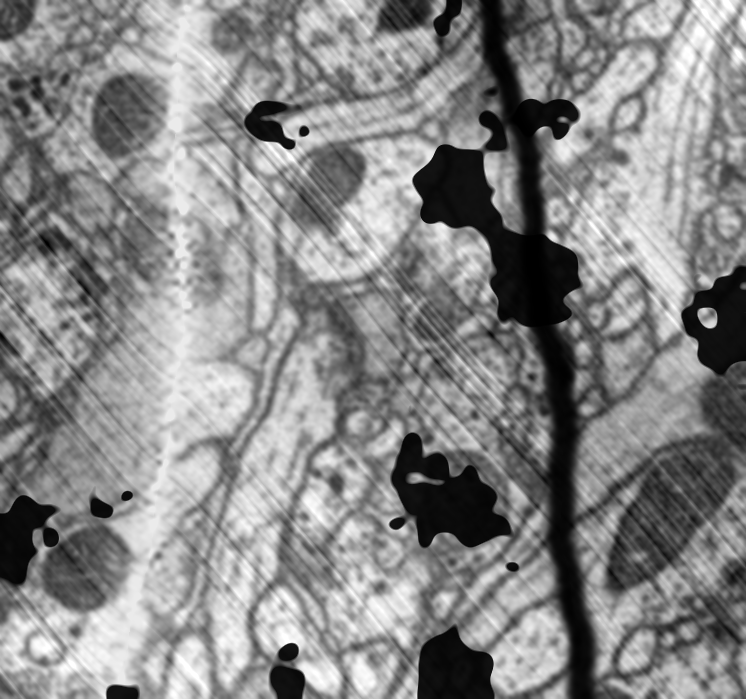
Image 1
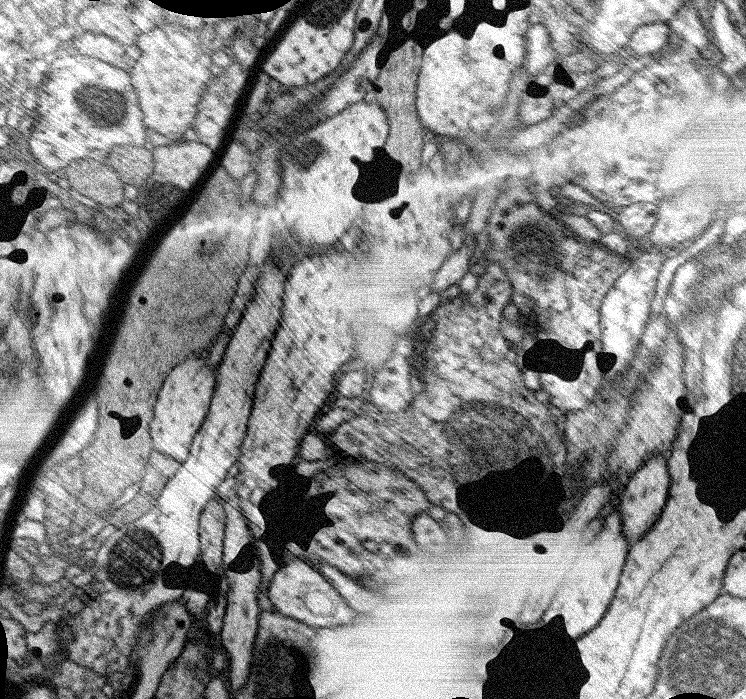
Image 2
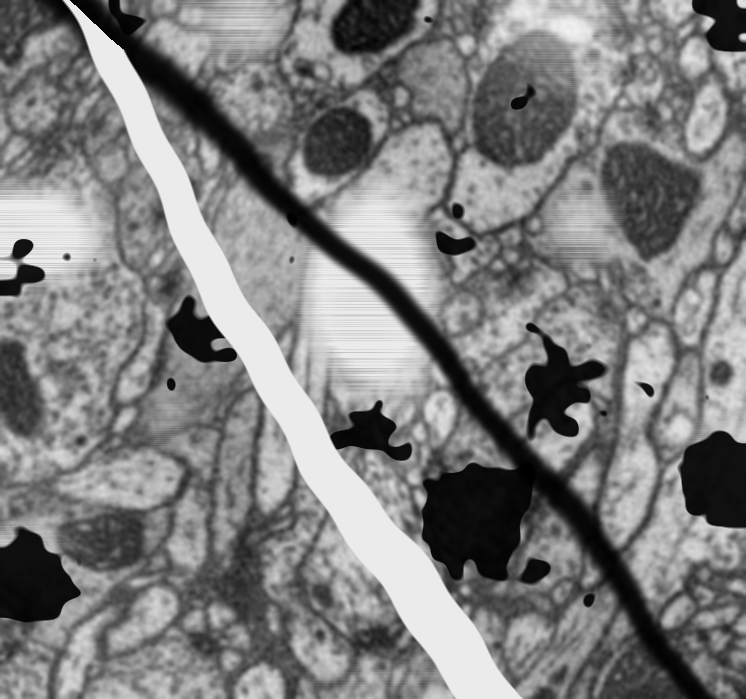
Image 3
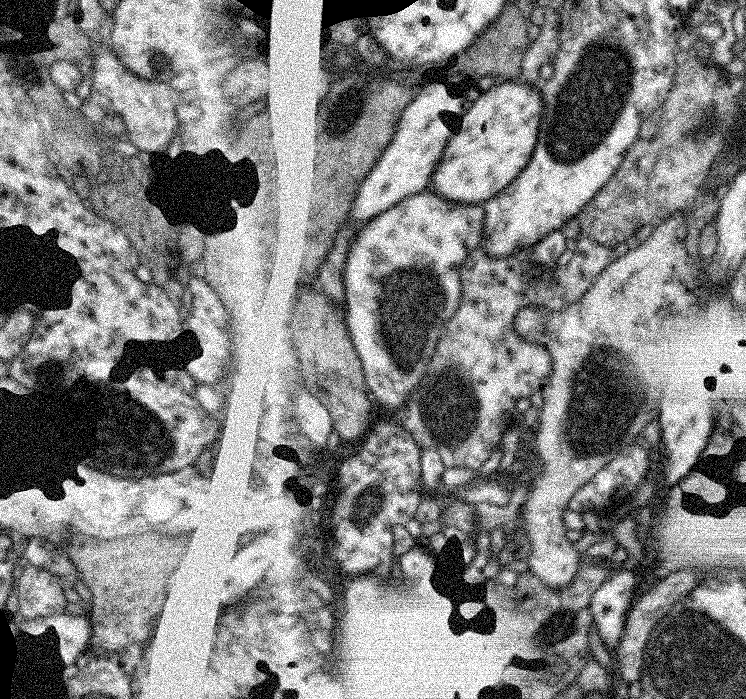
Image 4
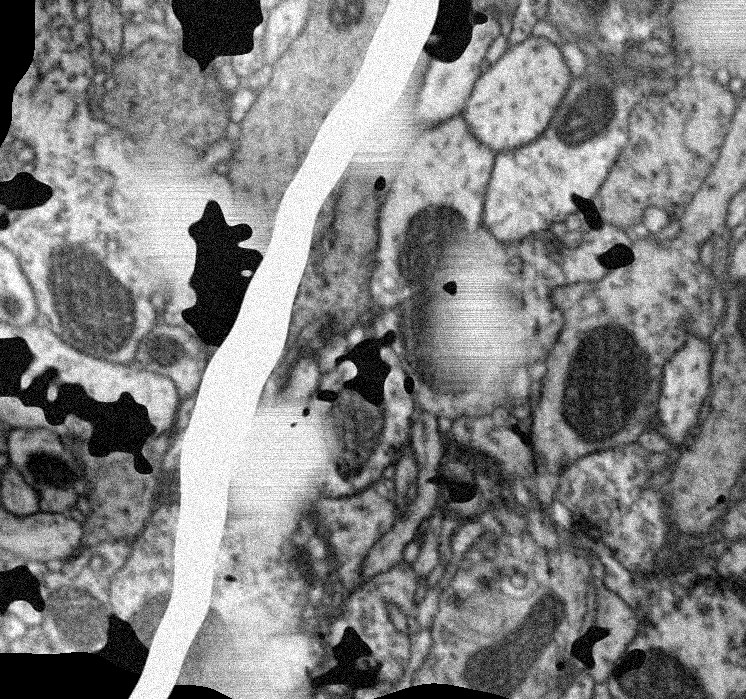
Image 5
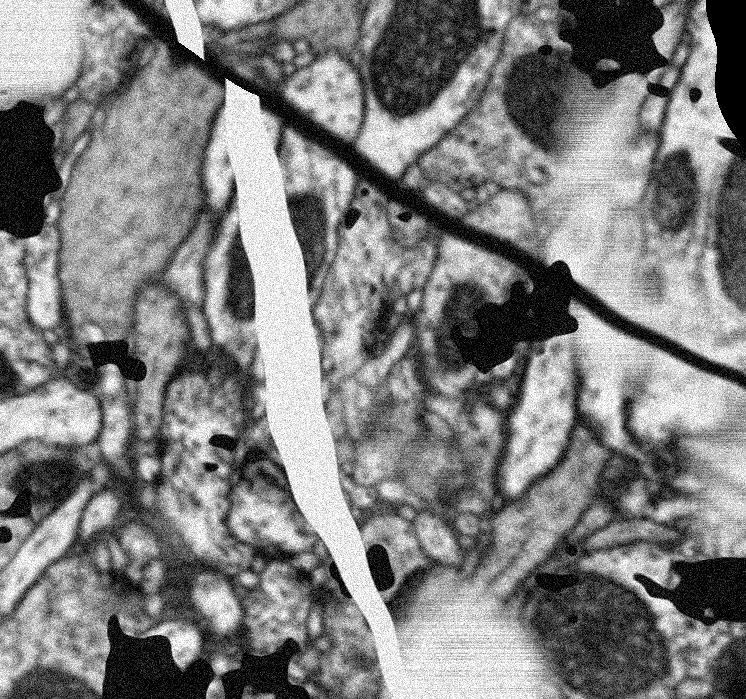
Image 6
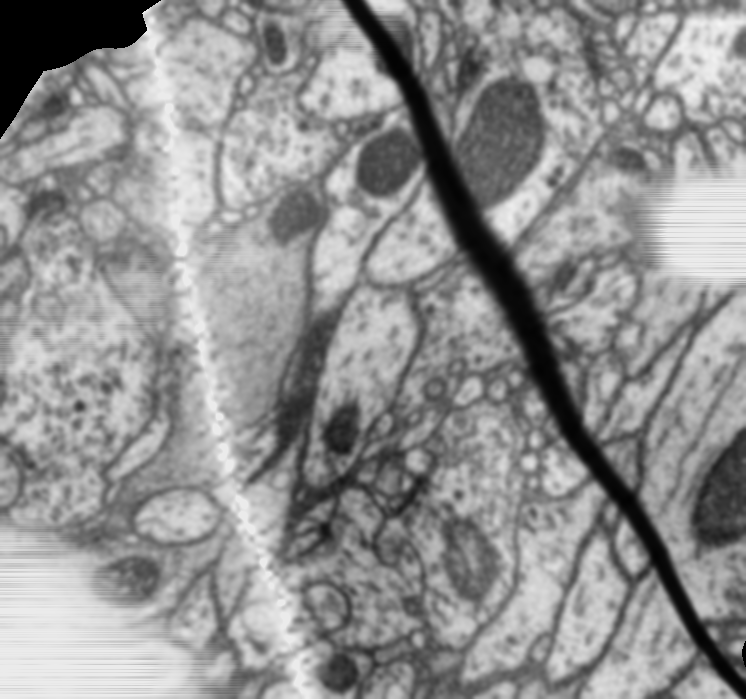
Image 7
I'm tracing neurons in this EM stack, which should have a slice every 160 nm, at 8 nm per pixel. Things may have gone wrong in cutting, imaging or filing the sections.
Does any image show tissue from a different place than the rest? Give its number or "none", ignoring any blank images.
none

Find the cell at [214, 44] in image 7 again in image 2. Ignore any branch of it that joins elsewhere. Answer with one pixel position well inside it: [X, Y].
[176, 62]

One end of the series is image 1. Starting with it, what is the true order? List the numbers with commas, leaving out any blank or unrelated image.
1, 2, 7, 3, 6, 4, 5

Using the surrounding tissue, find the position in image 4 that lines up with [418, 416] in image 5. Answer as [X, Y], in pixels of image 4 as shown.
[430, 480]

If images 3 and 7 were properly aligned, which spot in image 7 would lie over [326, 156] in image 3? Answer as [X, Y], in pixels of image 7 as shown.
[382, 177]

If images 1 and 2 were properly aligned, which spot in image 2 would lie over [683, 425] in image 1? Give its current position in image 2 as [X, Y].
[745, 302]

